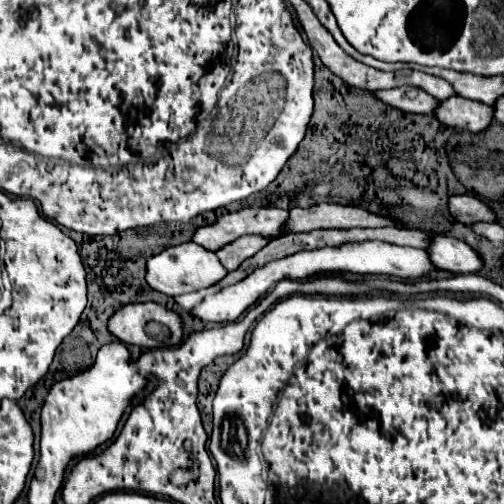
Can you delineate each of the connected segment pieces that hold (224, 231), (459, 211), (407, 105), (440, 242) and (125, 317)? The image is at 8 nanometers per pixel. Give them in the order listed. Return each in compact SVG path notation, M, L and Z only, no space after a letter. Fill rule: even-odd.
M260 207L260 209L240 209L222 215L216 223L198 227L192 235L192 241L202 245L208 251L216 251L238 239L240 235L264 235L264 237L278 237L284 221L288 219L288 211L274 209L274 207Z
M452 195L448 199L448 211L456 221L464 225L478 223L478 221L496 221L492 209L488 209L482 201L470 195Z
M398 87L386 91L374 91L376 99L396 107L406 113L432 113L436 109L436 99L416 87Z
M430 235L426 253L434 267L452 273L476 273L482 267L482 259L470 245L448 235Z
M130 303L120 307L108 319L108 331L126 345L138 345L146 349L172 347L182 343L182 319L158 303Z

